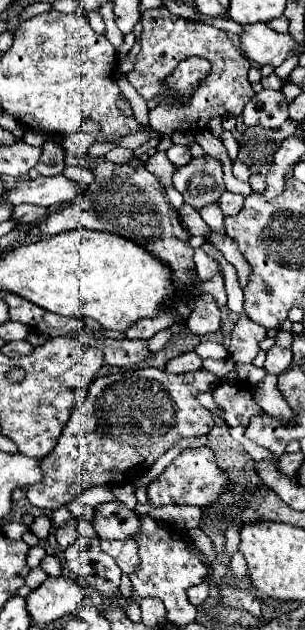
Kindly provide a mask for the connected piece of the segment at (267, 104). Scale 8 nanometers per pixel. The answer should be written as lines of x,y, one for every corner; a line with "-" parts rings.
263,89
243,107
243,123
247,127
279,127
287,115
287,101
281,91

